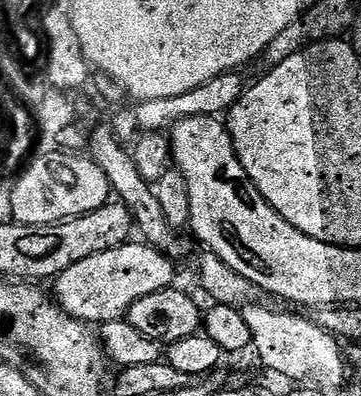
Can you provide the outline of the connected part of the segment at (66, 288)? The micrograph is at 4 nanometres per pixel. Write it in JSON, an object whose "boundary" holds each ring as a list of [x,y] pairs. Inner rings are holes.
{"boundary":[[[130,241],[115,249],[107,249],[103,253],[83,257],[83,261],[75,261],[75,265],[63,269],[63,273],[55,280],[55,286],[57,286],[55,298],[69,315],[76,319],[82,319],[90,325],[100,325],[107,321],[123,319],[128,316],[131,308],[140,299],[147,297],[147,293],[155,293],[164,287],[174,286],[173,263],[174,260],[159,248],[151,247],[144,241]]]}

